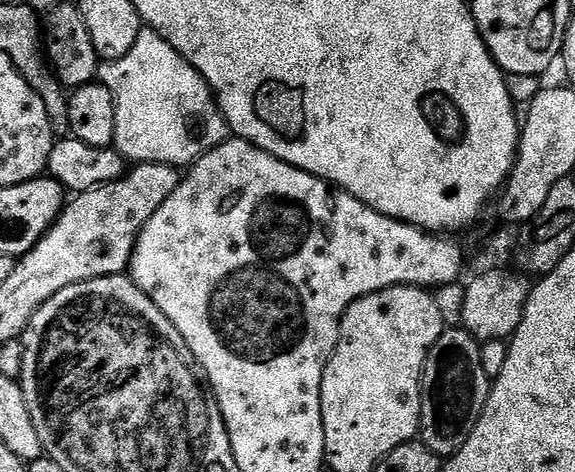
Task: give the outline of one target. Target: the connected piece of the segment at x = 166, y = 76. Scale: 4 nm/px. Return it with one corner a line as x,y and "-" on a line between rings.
142,31
125,58
102,64
99,69
100,84
106,85
115,99
115,139
113,145
129,163
171,165
188,167
207,151
220,145
227,137
227,126
213,93
191,63
167,43
158,33

